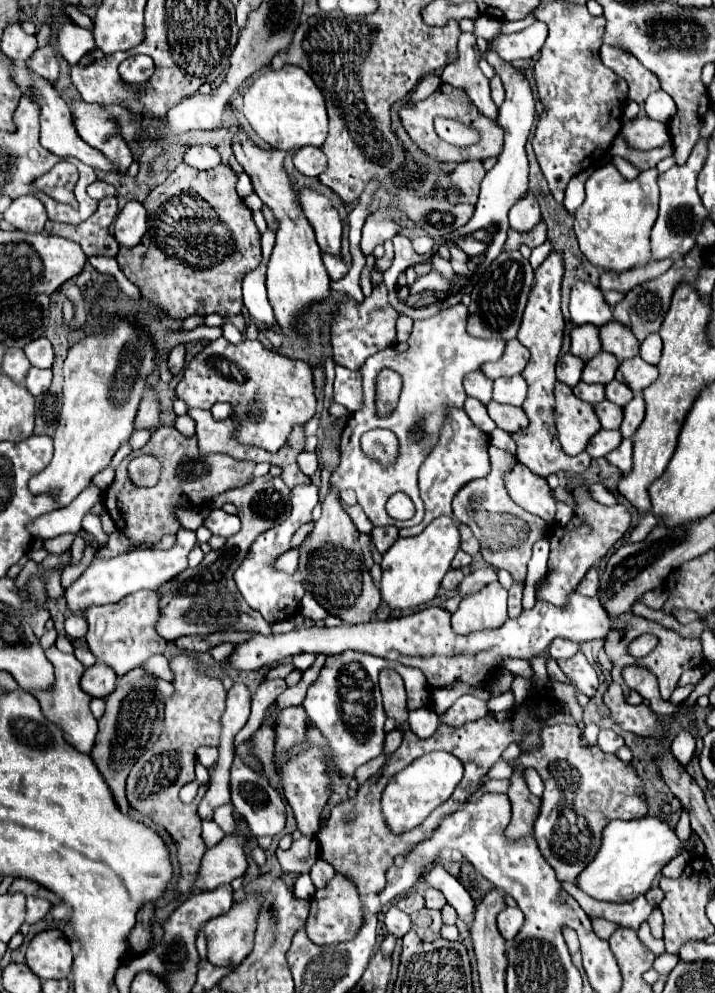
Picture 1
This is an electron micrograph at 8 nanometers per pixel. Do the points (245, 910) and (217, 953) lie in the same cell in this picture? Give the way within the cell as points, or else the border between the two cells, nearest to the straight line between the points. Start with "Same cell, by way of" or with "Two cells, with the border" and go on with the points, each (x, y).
Same cell, by way of (233, 939)

